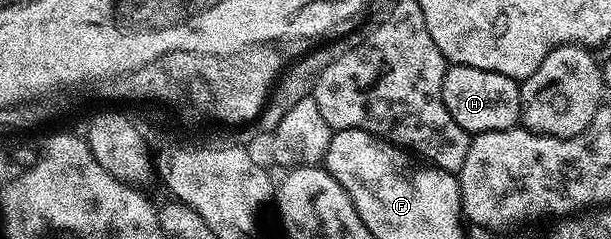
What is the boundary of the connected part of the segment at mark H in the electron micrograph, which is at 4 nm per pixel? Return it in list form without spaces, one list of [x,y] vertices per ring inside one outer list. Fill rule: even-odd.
[[[447,65],[442,85],[444,108],[471,134],[513,130],[519,125],[522,116],[522,88],[515,79],[500,72],[488,72],[484,68]]]

